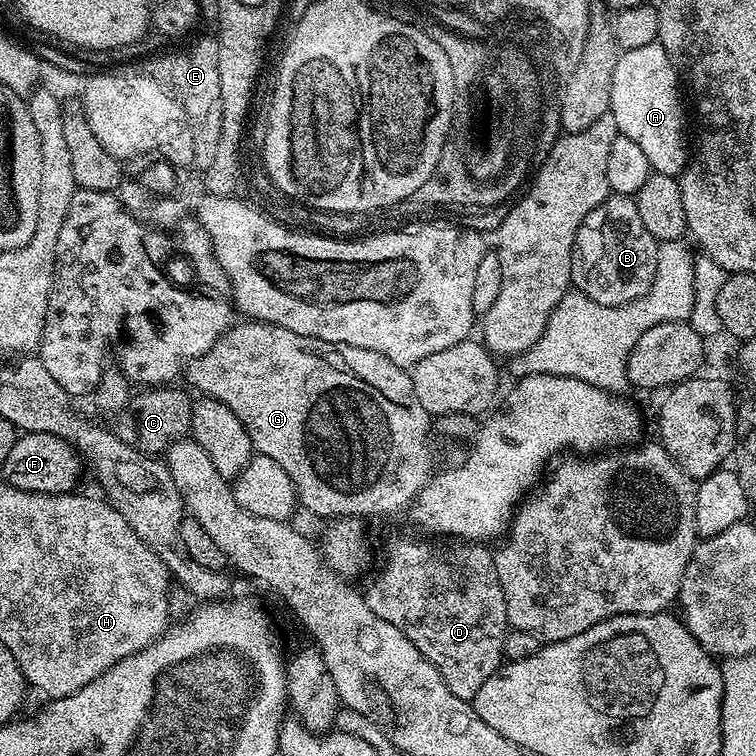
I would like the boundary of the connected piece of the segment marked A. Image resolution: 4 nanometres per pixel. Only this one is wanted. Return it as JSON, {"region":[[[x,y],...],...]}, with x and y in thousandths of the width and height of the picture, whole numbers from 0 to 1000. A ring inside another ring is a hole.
{"region":[[[869,56],[848,61],[845,66],[821,69],[817,87],[812,87],[812,114],[807,119],[807,152],[815,163],[816,176],[849,193],[864,228],[893,234],[909,222],[913,210],[913,190],[905,187],[899,116],[902,122],[896,86]]]}

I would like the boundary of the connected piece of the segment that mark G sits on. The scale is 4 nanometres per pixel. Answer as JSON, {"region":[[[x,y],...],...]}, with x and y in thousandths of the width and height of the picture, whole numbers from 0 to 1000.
{"region":[[[312,426],[291,444],[282,455],[282,460],[278,462],[267,472],[262,472],[255,478],[246,488],[246,501],[255,508],[257,512],[265,517],[276,529],[287,529],[294,532],[299,537],[304,537],[304,542],[310,542],[310,548],[315,548],[315,558],[320,558],[320,563],[325,563],[325,574],[331,574],[331,585],[333,586],[335,594],[343,602],[351,603],[352,606],[362,606],[362,611],[368,611],[368,616],[373,616],[373,622],[378,622],[378,627],[384,627],[384,638],[389,638],[392,644],[392,660],[396,671],[403,677],[413,679],[419,685],[483,685],[481,683],[513,683],[517,677],[529,677],[541,671],[545,663],[549,661],[552,653],[565,643],[567,635],[574,628],[574,618],[571,619],[571,603],[566,599],[566,571],[569,577],[569,552],[563,542],[558,542],[558,532],[553,532],[553,521],[548,521],[548,511],[545,509],[545,499],[536,488],[521,484],[521,479],[516,479],[516,474],[511,474],[505,468],[500,468],[495,463],[484,463],[483,460],[470,460],[468,458],[458,458],[456,455],[443,455],[442,452],[426,452],[421,447],[414,444],[401,444],[399,442],[389,442],[389,437],[378,437],[373,431],[366,429],[352,429],[348,426],[323,426],[328,429],[319,429]]]}

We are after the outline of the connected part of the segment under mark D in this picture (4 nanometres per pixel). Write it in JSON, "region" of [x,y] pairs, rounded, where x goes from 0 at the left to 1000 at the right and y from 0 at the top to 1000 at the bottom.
{"region":[[[529,709],[515,717],[508,753],[484,778],[484,792],[500,817],[526,828],[553,854],[585,892],[595,918],[622,929],[638,913],[638,902],[655,892],[668,872],[667,847],[675,827],[656,758],[656,737],[635,717],[561,713],[566,714]]]}

